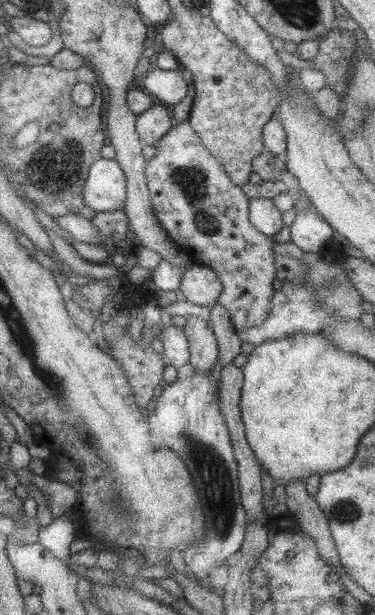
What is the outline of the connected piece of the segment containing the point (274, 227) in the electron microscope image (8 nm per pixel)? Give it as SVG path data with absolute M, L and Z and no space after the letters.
M267 198L249 199L248 203L249 223L257 232L272 237L281 230L284 223L282 214L274 207L272 200Z

